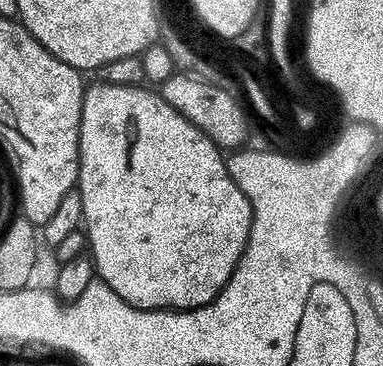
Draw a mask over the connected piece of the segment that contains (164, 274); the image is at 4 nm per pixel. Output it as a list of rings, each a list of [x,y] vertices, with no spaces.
[[[94,81],[85,88],[82,97],[82,120],[78,138],[78,185],[84,213],[84,235],[88,240],[88,251],[94,260],[94,270],[101,282],[107,283],[128,305],[142,311],[192,311],[195,307],[208,305],[224,289],[224,285],[237,269],[240,257],[250,239],[250,226],[254,211],[248,197],[236,185],[228,173],[226,159],[218,144],[210,140],[200,128],[192,125],[157,90],[149,91],[146,85],[130,86]]]

